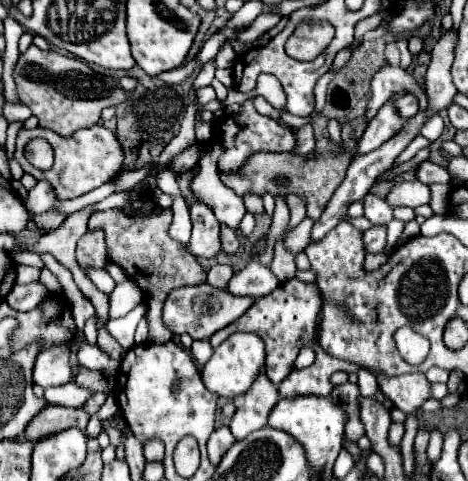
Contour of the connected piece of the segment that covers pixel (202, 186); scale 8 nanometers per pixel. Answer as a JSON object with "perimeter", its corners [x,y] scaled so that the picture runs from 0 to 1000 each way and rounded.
{"perimeter":[[[451,306],[434,318],[434,326],[421,339],[425,351],[408,376],[408,397],[421,410],[421,418],[455,435],[468,464],[506,476],[528,439],[519,414],[502,405],[498,393],[481,389],[481,380],[472,380],[468,351],[464,351],[468,322],[472,322],[468,306]]]}

